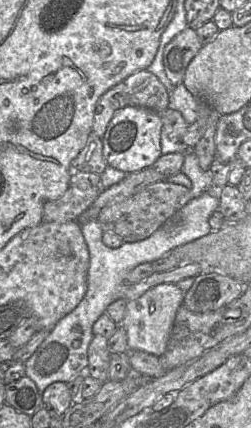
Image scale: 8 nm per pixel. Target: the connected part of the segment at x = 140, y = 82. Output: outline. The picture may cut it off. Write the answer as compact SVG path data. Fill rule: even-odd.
M147 69L131 74L98 100L92 131L103 138L114 113L126 106L138 106L162 113L169 108L171 92Z

